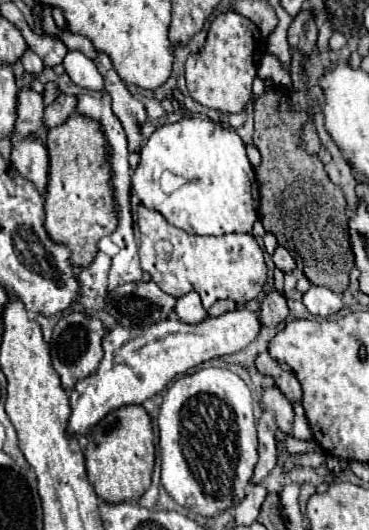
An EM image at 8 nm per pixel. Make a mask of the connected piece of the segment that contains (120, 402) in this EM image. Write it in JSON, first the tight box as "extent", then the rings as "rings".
{"extent":[68,308,262,436],"rings":[[[236,308],[218,318],[206,318],[200,324],[184,324],[178,318],[166,318],[144,328],[114,326],[104,334],[104,358],[96,370],[84,380],[78,380],[70,390],[72,416],[68,422],[68,436],[88,434],[98,420],[112,410],[128,404],[142,404],[160,394],[166,384],[204,360],[234,354],[256,340],[262,324],[258,314],[248,308]]]}

